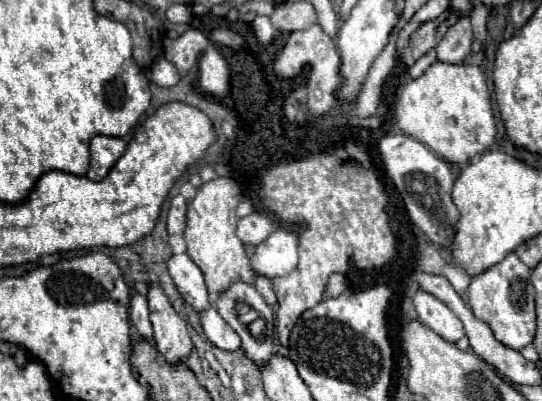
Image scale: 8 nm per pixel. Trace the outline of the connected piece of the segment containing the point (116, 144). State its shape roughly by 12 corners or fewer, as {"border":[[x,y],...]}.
{"border":[[97,134],[89,142],[89,180],[103,180],[121,158],[123,138]]}

